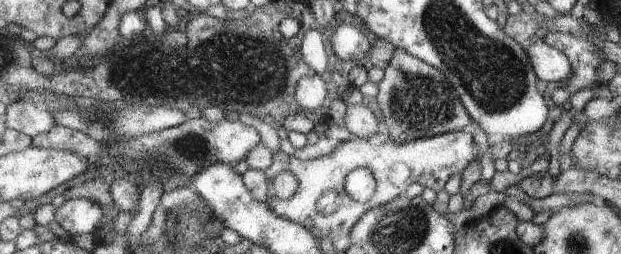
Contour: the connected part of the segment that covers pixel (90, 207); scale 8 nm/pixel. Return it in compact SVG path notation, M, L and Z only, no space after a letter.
M76 198L64 202L55 212L57 223L71 235L88 235L103 223L106 211L96 201Z

